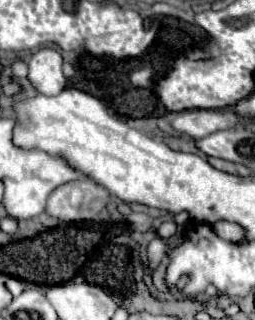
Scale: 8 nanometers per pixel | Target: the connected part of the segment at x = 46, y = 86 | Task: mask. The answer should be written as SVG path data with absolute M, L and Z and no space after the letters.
M43 47L29 61L29 81L43 95L57 95L65 89L67 79L61 71L63 57L53 47Z

